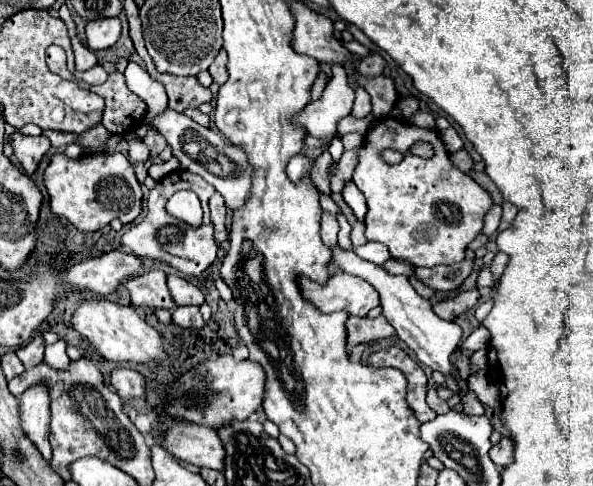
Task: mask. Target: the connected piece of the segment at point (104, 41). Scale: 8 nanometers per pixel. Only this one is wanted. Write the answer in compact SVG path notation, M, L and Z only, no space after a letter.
M97 18L87 24L87 48L105 50L119 40L121 20L119 18Z

